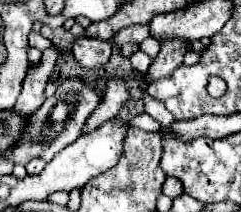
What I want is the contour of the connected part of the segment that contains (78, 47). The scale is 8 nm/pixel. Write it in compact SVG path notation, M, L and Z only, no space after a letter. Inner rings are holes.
M83 35L79 39L75 39L75 43L71 47L75 59L85 69L101 69L109 61L111 49L113 47L111 47L109 41L101 41L101 39L93 39L93 37L83 37Z

